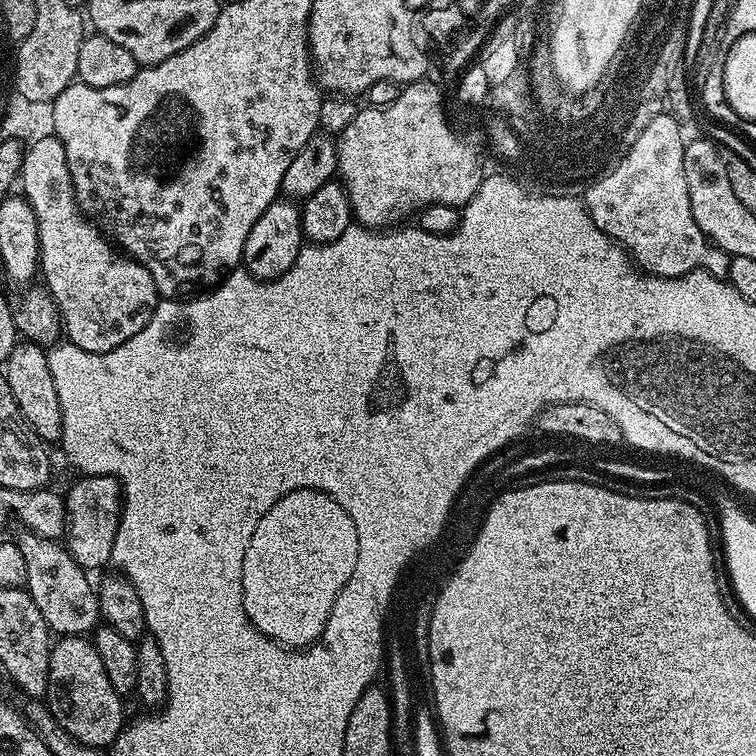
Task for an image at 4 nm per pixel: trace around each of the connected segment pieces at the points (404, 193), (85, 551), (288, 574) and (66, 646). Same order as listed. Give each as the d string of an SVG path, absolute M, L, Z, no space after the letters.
M431 79L415 80L413 84L406 84L401 87L398 98L394 98L394 102L390 102L390 106L385 108L373 108L364 106L356 113L356 117L344 129L338 133L336 140L336 153L338 154L338 164L336 171L339 179L342 181L346 194L352 203L352 215L357 225L373 230L384 230L389 226L399 225L408 215L415 213L421 208L430 206L431 204L445 204L446 206L454 206L463 209L465 204L470 202L470 198L474 198L474 194L478 190L478 186L484 181L485 169L480 169L480 160L476 157L476 152L464 140L456 137L457 133L450 126L444 125L444 120L440 120L440 96L442 88L436 84L431 84Z
M81 475L69 486L64 498L64 535L62 543L69 554L86 570L100 568L112 559L114 534L118 534L118 522L122 507L120 483L113 476Z
M309 488L286 494L272 506L268 520L256 528L248 560L244 560L244 600L248 600L252 620L264 632L272 632L276 640L308 644L320 632L336 588L348 580L356 551L358 530L354 530L350 514L334 498Z
M66 636L52 644L46 703L59 724L78 738L78 742L91 748L104 750L117 743L126 724L124 708L120 705L122 698L110 686L95 644L83 636Z

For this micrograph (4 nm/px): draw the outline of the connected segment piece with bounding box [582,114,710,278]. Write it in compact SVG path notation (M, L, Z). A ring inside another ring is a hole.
M672 114L655 116L619 163L593 179L582 196L590 218L594 218L594 226L616 241L631 256L633 264L649 276L674 278L695 272L700 268L702 253L710 247L698 222L694 222L694 210L690 210L690 190L686 190L684 169L686 140L680 137L679 123L681 121Z

